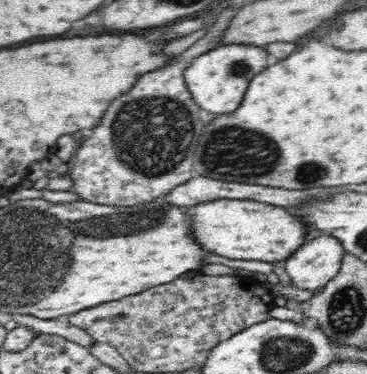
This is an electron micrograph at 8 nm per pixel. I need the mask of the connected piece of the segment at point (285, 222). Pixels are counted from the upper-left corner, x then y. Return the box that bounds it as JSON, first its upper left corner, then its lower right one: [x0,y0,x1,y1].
[187,199,309,261]

